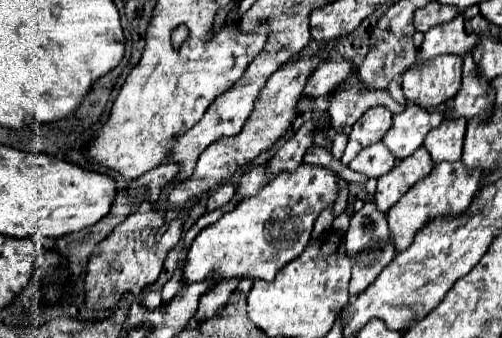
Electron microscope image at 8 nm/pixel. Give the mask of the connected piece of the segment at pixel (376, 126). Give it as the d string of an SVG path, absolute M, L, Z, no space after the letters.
M370 107L354 123L350 131L350 139L342 155L342 165L348 165L358 155L358 151L362 151L364 147L378 143L382 135L390 129L390 125L392 125L392 113L386 107Z

